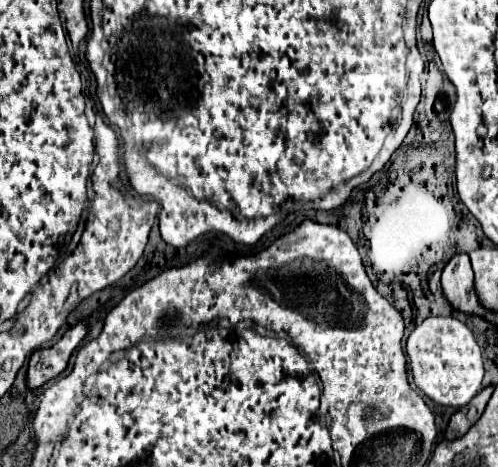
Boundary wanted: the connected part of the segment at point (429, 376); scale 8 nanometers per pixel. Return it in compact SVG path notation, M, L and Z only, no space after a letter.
M428 317L416 325L406 341L406 355L416 387L438 405L460 409L482 389L482 349L456 317Z

